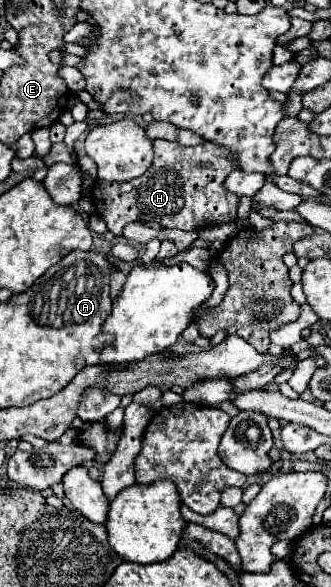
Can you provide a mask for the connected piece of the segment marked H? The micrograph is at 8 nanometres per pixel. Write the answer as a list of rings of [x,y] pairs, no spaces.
[[[153,140],[153,150],[153,166],[143,176],[119,184],[119,190],[115,190],[115,182],[105,180],[97,180],[93,186],[95,210],[115,236],[121,236],[125,224],[137,220],[187,230],[203,230],[235,220],[239,196],[225,188],[225,178],[239,168],[239,164],[227,156],[229,152],[223,146],[213,142],[181,146],[167,140]]]

